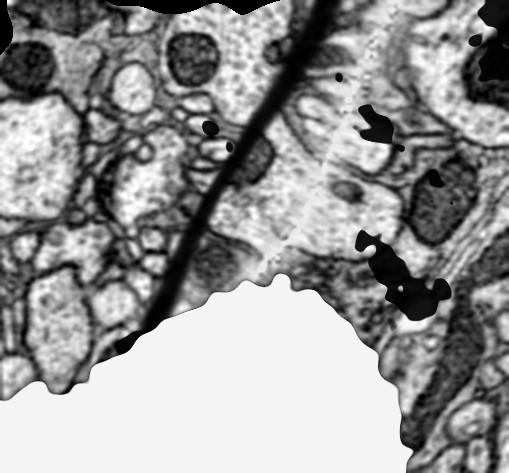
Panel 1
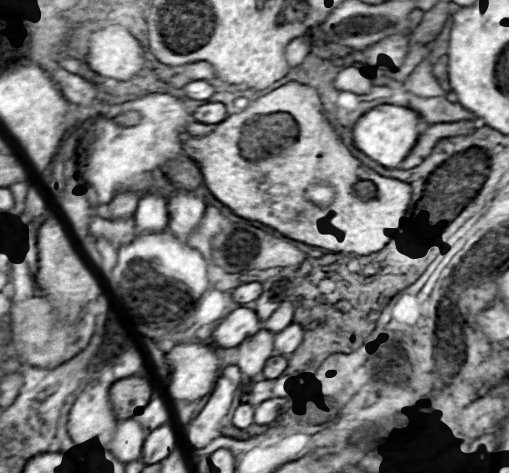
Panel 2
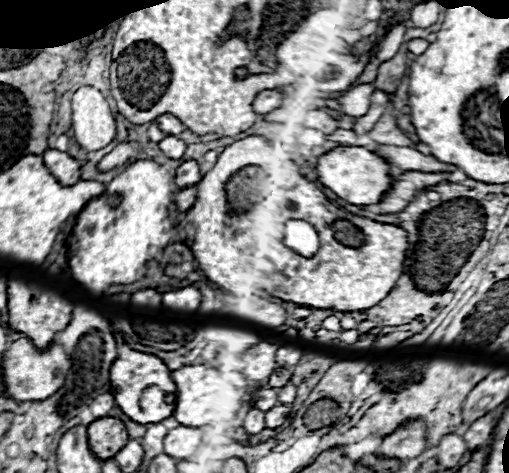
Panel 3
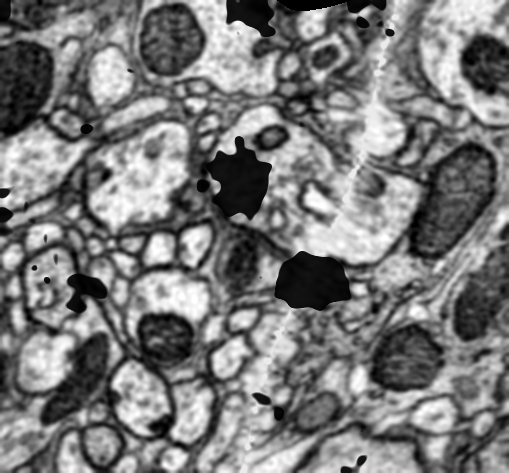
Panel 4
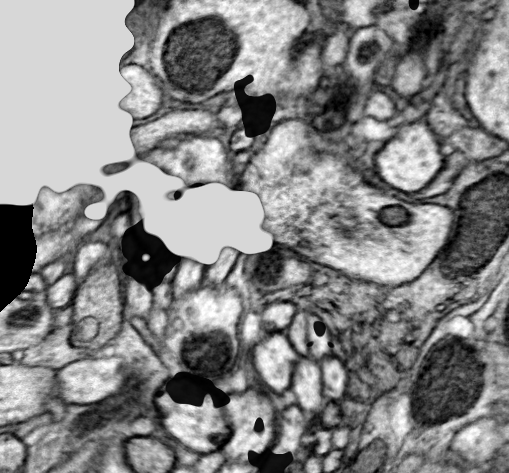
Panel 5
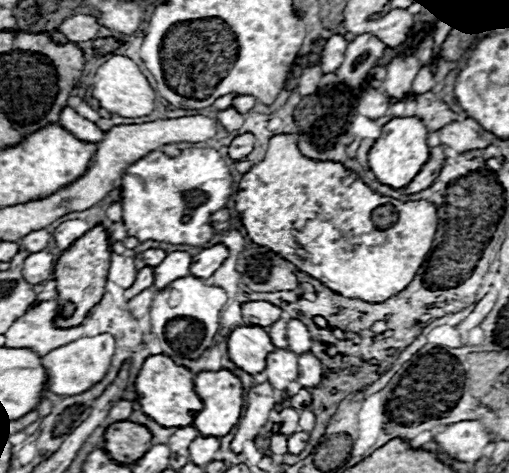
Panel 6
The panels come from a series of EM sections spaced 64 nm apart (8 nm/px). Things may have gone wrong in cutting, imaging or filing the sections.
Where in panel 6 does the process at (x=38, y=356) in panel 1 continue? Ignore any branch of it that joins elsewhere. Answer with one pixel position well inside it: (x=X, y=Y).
(x=82, y=273)

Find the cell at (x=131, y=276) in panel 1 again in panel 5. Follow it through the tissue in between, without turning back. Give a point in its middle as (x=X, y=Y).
(x=158, y=321)

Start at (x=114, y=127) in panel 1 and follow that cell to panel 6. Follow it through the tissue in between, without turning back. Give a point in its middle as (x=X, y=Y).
(x=84, y=131)

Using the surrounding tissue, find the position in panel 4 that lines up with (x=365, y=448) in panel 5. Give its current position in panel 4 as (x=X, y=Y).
(x=307, y=405)

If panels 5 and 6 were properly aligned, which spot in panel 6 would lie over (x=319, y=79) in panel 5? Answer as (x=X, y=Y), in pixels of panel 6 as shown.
(x=315, y=89)

